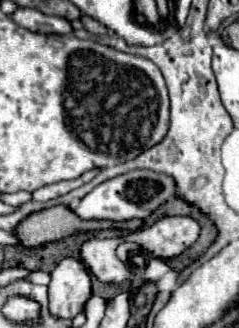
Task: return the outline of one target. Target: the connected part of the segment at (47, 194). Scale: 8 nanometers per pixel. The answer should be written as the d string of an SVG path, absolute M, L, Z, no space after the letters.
M94 168L94 170L90 170L90 172L84 172L80 178L66 180L66 182L56 182L56 184L50 184L50 186L44 186L44 188L38 188L38 190L32 194L32 198L34 198L34 200L42 200L42 202L46 202L46 200L52 200L52 198L64 196L64 194L68 194L70 190L74 190L74 188L78 188L78 186L90 182L98 172L100 172L100 170Z

